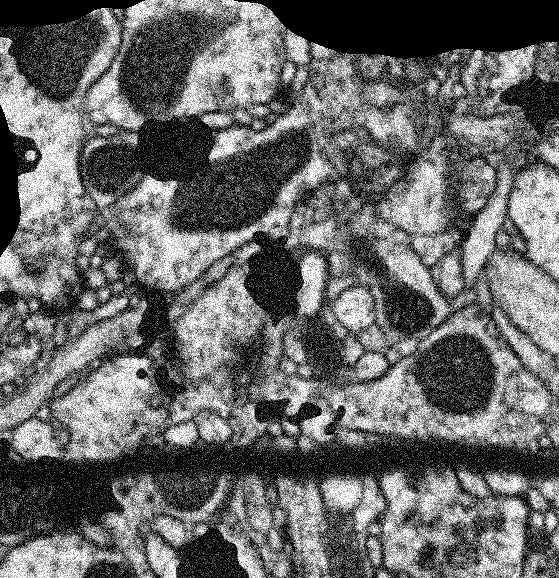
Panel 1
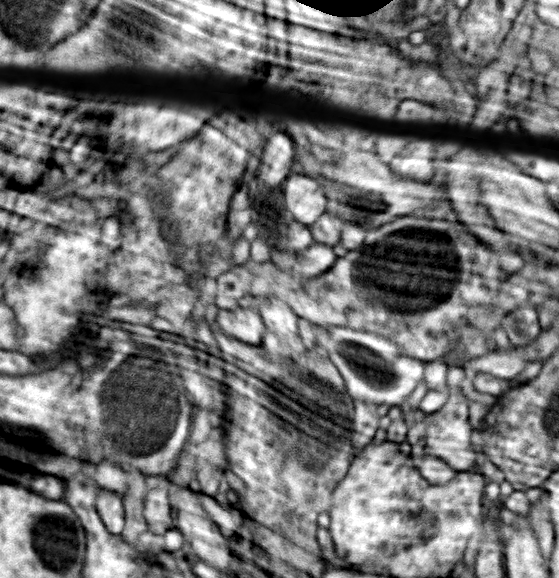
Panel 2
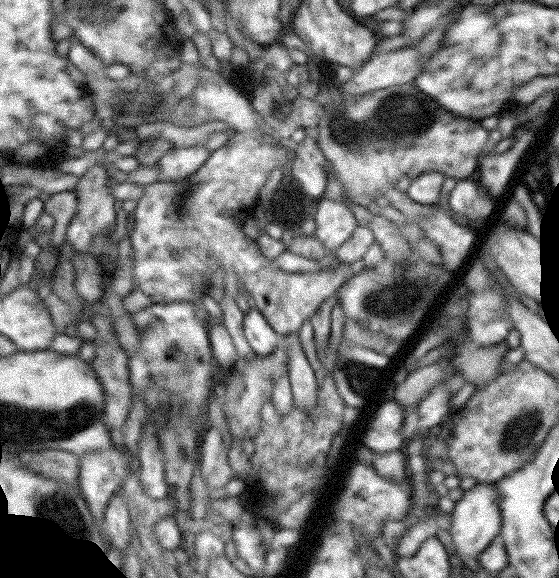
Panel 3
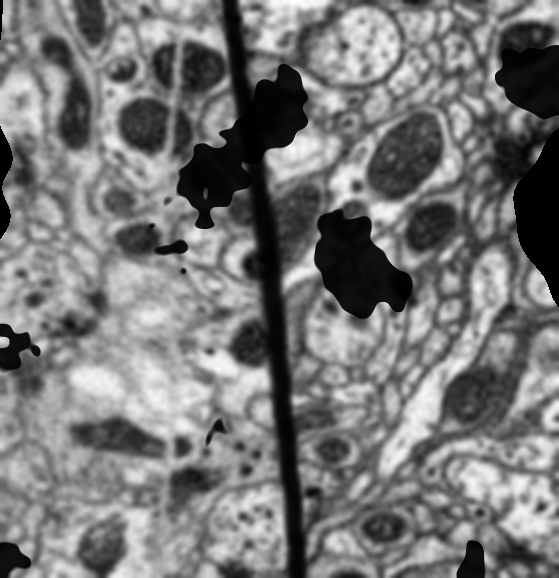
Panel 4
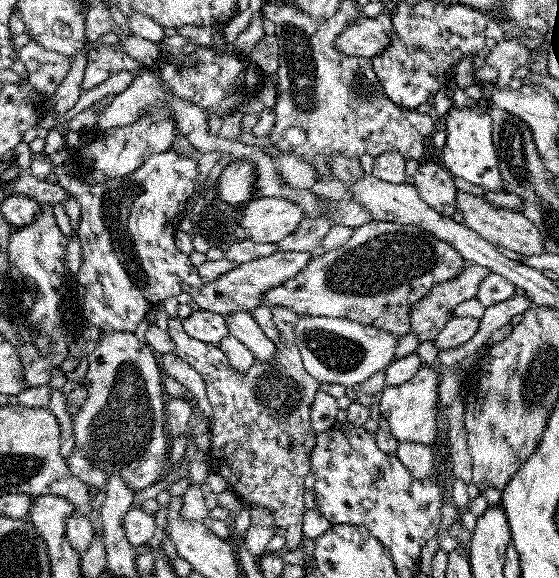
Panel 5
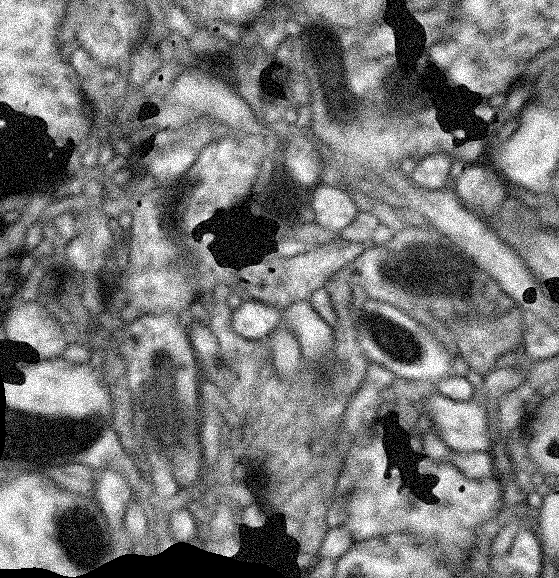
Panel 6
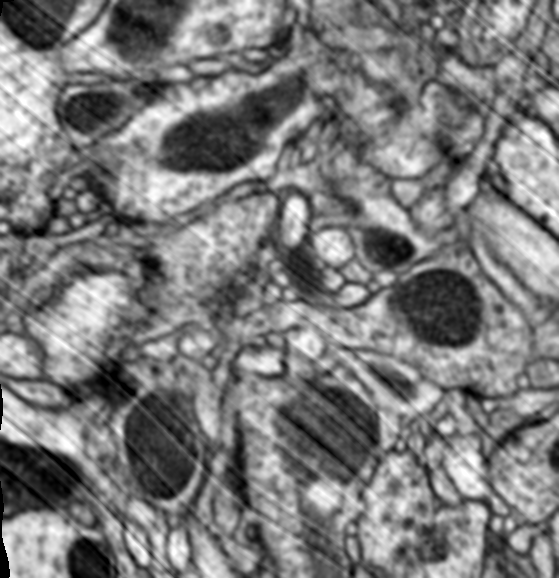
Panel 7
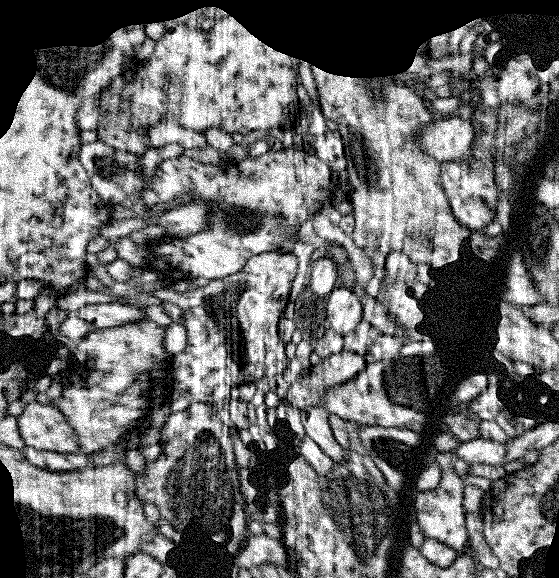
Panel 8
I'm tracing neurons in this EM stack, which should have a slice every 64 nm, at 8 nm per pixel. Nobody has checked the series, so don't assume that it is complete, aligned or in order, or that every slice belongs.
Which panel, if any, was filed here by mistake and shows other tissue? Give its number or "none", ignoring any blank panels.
4

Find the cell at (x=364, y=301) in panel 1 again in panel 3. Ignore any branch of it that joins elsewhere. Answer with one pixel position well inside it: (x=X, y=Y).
(x=335, y=224)

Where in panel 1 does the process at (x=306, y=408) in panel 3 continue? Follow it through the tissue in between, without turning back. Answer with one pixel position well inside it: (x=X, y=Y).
(x=319, y=422)

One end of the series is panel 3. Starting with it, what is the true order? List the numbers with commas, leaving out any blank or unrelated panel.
3, 6, 5, 8, 2, 7, 1

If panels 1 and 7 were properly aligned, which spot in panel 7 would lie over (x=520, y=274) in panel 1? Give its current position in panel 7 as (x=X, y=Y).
(x=503, y=214)

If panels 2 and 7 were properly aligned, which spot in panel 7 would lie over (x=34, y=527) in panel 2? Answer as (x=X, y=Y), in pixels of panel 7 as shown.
(x=72, y=552)

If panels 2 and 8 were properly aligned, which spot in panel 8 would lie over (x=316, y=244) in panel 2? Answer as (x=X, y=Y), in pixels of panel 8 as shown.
(x=348, y=350)

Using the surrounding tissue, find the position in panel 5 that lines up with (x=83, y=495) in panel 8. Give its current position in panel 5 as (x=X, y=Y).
(x=6, y=432)

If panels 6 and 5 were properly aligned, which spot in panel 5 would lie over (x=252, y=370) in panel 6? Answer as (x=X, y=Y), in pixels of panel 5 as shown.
(x=210, y=367)

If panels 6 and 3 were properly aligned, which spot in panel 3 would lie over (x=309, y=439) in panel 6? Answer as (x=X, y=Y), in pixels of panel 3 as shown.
(x=303, y=464)

